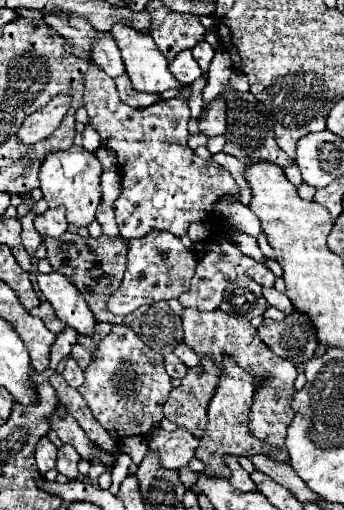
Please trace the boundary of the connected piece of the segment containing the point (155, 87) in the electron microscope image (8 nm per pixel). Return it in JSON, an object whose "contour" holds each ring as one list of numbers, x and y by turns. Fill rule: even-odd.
{"contour":[[113,26,111,34,117,40,125,70,137,92,161,94,181,86,167,70,167,60,149,34,141,34,129,26]]}

